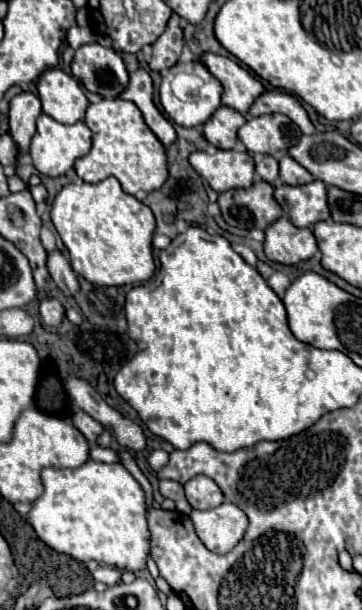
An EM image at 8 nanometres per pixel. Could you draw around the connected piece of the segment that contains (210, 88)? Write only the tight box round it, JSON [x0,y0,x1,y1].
[160,59,222,127]

